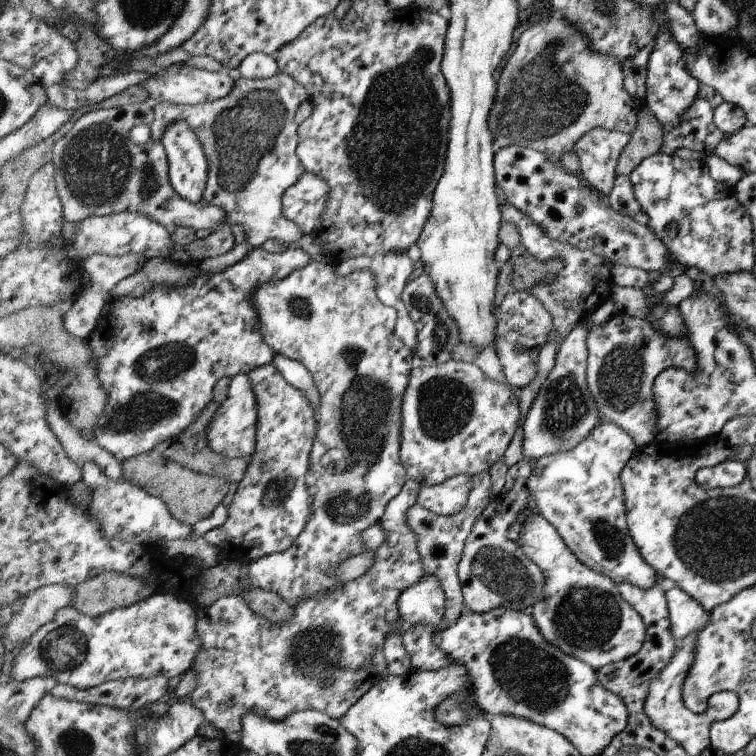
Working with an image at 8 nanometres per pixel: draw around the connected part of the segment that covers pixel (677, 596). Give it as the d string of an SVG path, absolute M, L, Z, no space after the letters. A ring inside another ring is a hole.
M676 586L667 589L665 596L670 632L676 642L706 628L706 624L710 622L711 612L706 612L706 608L702 608L698 600L694 600L689 593Z

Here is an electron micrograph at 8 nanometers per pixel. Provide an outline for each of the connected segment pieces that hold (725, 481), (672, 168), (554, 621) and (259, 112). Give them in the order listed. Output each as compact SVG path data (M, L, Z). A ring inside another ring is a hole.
M725 460L713 467L701 468L698 472L697 482L702 488L713 489L716 487L734 488L746 479L748 469L738 460Z
M656 153L645 158L629 174L634 196L648 218L651 232L664 242L672 260L688 269L698 268L714 278L730 272L750 272L754 266L754 246L752 246L752 220L749 209L738 200L735 189L710 176L709 168L703 160L683 160L677 155Z
M536 510L528 518L530 516L534 516L534 520L530 520L530 528L526 528L526 536L516 543L546 576L542 596L529 611L542 636L562 652L584 660L594 670L634 656L645 642L645 623L641 613L624 599L617 582L577 559L550 521Z
M281 71L267 79L243 79L236 80L226 98L205 102L197 105L174 104L162 102L156 106L156 122L152 123L153 138L156 142L164 139L164 132L178 120L186 120L201 137L205 144L211 166L209 186L205 192L205 199L209 205L225 208L231 222L240 224L248 244L260 247L267 240L278 240L286 246L294 247L294 244L304 235L297 224L290 222L282 212L282 196L289 187L298 182L298 178L304 174L304 166L299 156L296 156L296 122L294 114L302 102L308 100L309 93L304 86L293 77Z

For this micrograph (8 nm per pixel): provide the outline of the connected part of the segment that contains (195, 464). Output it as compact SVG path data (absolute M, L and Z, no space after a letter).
M212 400L210 406L204 410L204 414L198 418L197 422L194 422L186 432L178 437L179 443L164 448L163 451L166 454L166 458L170 461L180 462L180 464L191 467L195 471L209 474L210 476L224 477L230 480L230 482L240 482L244 478L245 470L248 466L248 459L244 458L228 458L223 454L218 454L215 450L212 450L210 446L210 440L208 440L208 432L210 432L210 426L214 424L214 418L218 414L218 410L221 405Z

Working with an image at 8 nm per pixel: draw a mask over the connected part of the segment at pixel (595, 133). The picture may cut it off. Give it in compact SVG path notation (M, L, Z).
M592 128L577 140L573 151L580 159L580 172L592 188L607 195L617 178L618 159L632 143L632 136L606 128Z

